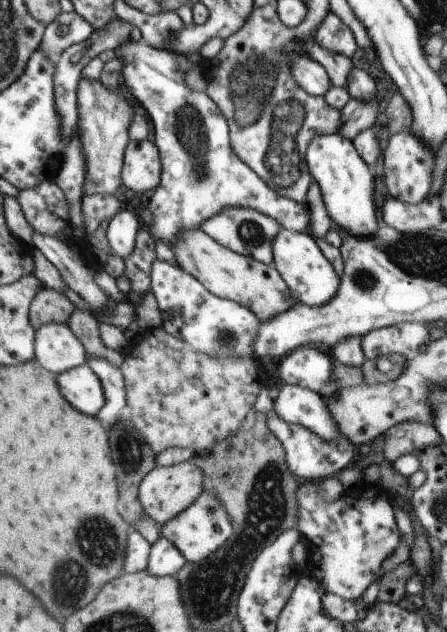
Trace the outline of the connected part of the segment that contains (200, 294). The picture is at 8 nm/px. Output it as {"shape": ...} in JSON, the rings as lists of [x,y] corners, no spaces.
{"shape":[[[157,258],[152,262],[151,290],[162,315],[161,327],[174,338],[184,340],[194,352],[220,358],[255,357],[252,340],[256,338],[261,322],[246,306],[212,294],[184,269]]]}

